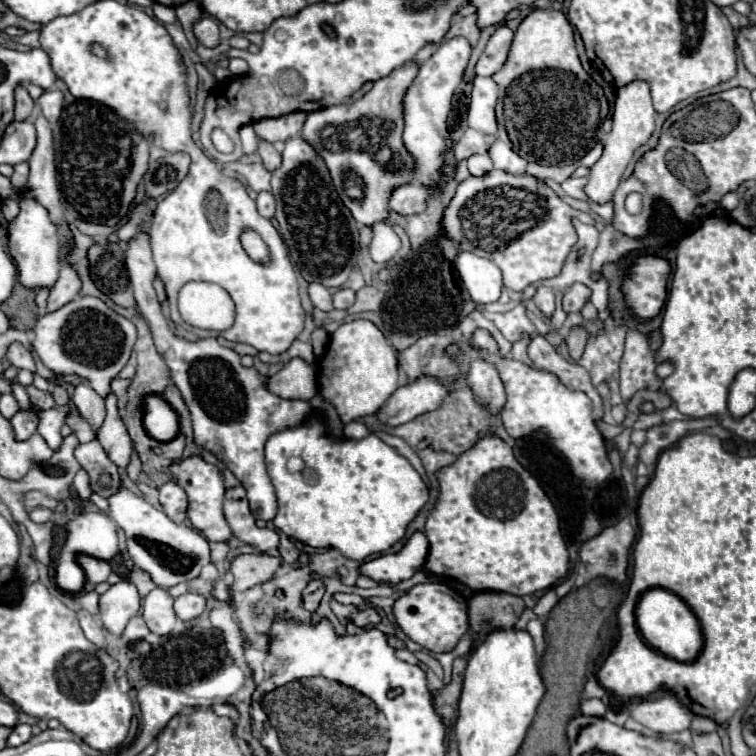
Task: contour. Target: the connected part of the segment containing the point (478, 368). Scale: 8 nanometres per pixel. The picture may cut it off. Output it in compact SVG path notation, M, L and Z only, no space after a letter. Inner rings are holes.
M478 357L476 359L476 365L470 365L468 381L470 381L472 393L492 413L498 413L502 409L502 405L506 403L506 393L504 393L502 381L498 377L498 371L496 371L496 367L492 363L488 363L486 359Z

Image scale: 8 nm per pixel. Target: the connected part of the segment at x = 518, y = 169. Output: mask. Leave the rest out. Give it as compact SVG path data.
M496 141L496 143L490 147L488 153L490 153L496 169L506 171L506 173L510 173L510 175L526 175L528 161L522 159L518 153L514 153L514 151L512 151L508 145L504 145L502 141Z

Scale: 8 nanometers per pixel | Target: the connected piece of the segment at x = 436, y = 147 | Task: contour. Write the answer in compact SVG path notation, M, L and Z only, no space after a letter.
M466 37L446 39L436 53L420 65L420 73L414 79L412 87L404 97L404 143L412 157L418 161L418 175L420 183L436 183L440 179L438 169L442 167L442 153L450 149L450 133L446 129L446 117L452 109L452 97L456 87L462 81L462 73L468 65L472 47Z

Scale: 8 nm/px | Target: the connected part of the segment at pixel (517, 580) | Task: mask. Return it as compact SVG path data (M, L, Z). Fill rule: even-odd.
M482 437L480 443L462 453L456 463L440 469L438 481L440 497L426 521L430 553L422 571L430 569L434 575L458 579L474 591L504 591L520 597L550 589L568 575L570 555L560 533L558 513L538 481L514 459L508 443L498 437Z

